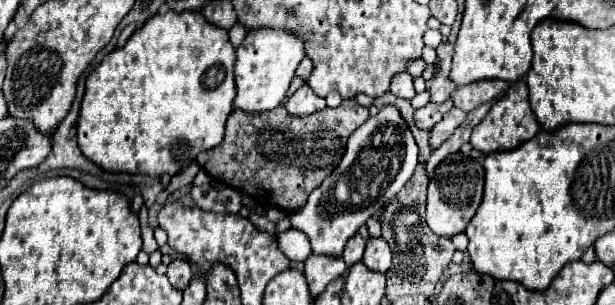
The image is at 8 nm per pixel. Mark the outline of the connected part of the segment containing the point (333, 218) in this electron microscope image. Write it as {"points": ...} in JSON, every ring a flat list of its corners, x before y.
{"points":[[384,105,378,115,368,117,368,121,350,135,340,165,312,191,304,211,288,215,290,223,308,235,312,253,340,257,346,241,366,223,366,219,382,211,384,203,402,191,416,165,418,145,408,123,394,105]]}

